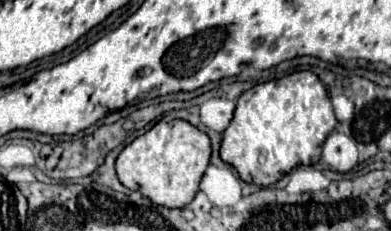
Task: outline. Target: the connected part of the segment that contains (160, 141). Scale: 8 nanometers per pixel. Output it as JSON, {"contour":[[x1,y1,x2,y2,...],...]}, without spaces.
{"contour":[[186,120,156,122,146,134,138,136,116,158,116,174,122,186,136,190,154,204,166,208,186,206,198,192,200,178,210,160,210,138]]}

